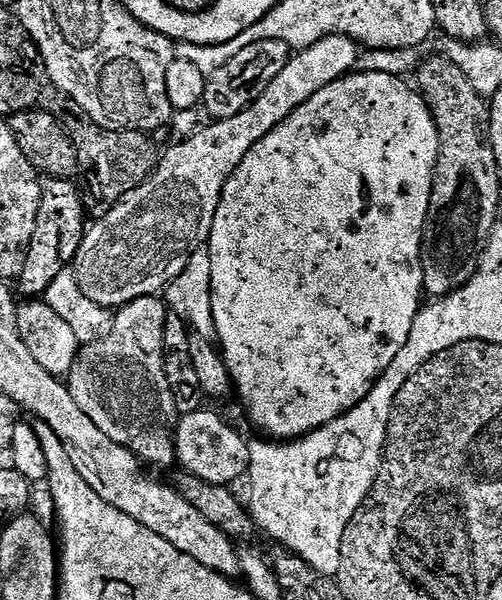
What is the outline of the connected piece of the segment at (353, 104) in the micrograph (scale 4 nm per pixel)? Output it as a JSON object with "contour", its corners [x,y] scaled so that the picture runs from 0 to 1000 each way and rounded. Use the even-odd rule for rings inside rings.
{"contour":[[[709,117],[627,153],[608,173],[594,177],[594,183],[546,210],[538,223],[522,228],[462,287],[462,295],[442,317],[434,350],[426,357],[426,377],[410,395],[410,412],[418,423],[428,565],[454,612],[468,658],[478,658],[504,710],[520,713],[528,728],[558,737],[588,733],[683,693],[729,663],[777,603],[793,597],[793,583],[809,577],[825,530],[841,512],[841,408],[845,382],[853,377],[861,298],[869,288],[875,255],[873,210],[843,158],[811,132],[759,120]]]}

